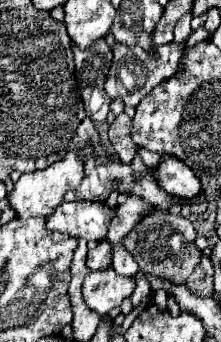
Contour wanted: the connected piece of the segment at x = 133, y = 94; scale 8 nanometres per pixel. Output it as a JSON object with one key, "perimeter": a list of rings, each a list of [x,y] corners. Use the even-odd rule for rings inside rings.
{"perimeter":[[[168,42],[164,46],[154,48],[154,52],[150,54],[148,50],[140,48],[140,44],[134,44],[134,46],[116,44],[112,48],[114,62],[112,62],[112,68],[110,68],[108,76],[106,76],[106,86],[104,86],[106,94],[110,98],[122,98],[124,104],[130,104],[130,106],[140,104],[140,100],[148,92],[152,92],[154,86],[164,82],[168,76],[176,74],[176,68],[178,68],[178,62],[180,62],[180,58],[184,54],[184,48],[186,48],[186,42],[182,42],[182,44]]]}

